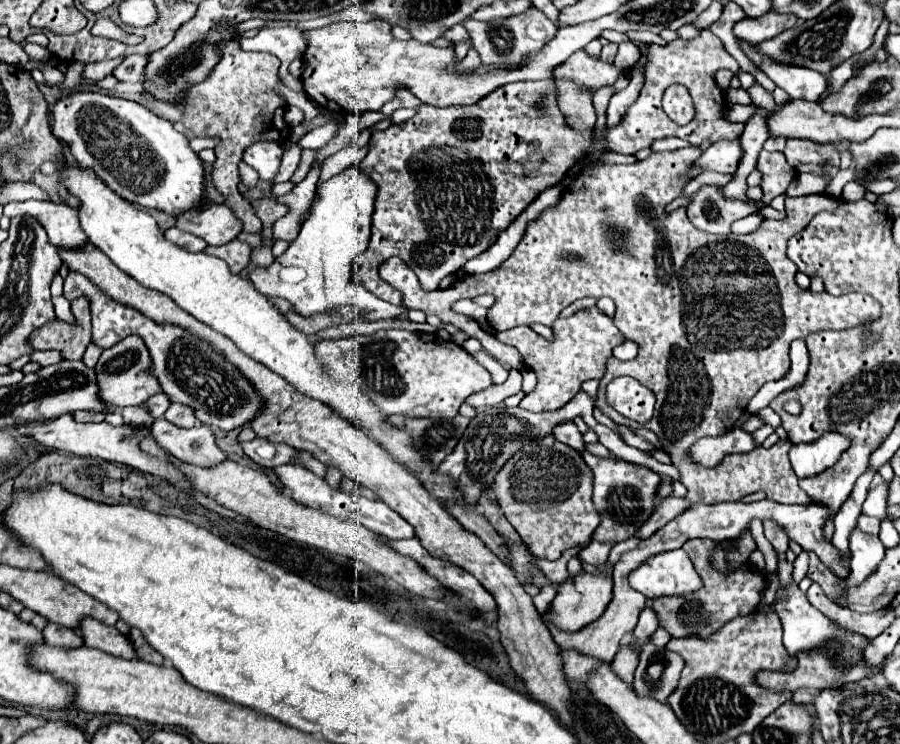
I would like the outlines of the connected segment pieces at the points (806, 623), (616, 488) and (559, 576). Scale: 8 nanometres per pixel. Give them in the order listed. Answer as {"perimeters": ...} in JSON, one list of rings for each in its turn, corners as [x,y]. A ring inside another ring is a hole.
{"perimeters":[[[[779,558],[777,578],[779,578],[779,584],[785,588],[785,596],[777,598],[773,608],[781,618],[783,644],[789,650],[789,654],[797,656],[799,650],[811,650],[813,646],[823,646],[827,640],[841,640],[843,646],[853,646],[853,648],[861,648],[861,650],[869,646],[869,642],[865,642],[865,638],[857,638],[857,634],[845,634],[845,630],[841,630],[837,624],[829,622],[829,618],[825,618],[817,608],[813,608],[809,604],[807,596],[799,590],[797,584],[793,584],[793,564],[787,562],[785,558]]],[[[591,452],[583,454],[585,462],[593,468],[595,480],[593,480],[593,502],[601,514],[601,524],[593,532],[593,540],[605,542],[621,542],[631,538],[637,532],[637,526],[649,518],[653,512],[653,502],[655,502],[655,492],[661,482],[661,476],[645,466],[625,462],[621,458],[599,458]]],[[[569,548],[569,550],[565,550],[563,554],[561,554],[561,558],[559,560],[537,560],[537,566],[541,566],[541,570],[543,570],[543,574],[551,580],[551,582],[555,582],[555,584],[559,584],[561,580],[565,580],[567,576],[569,576],[569,572],[567,572],[567,560],[569,558],[573,558],[573,556],[577,556],[579,552],[581,552],[583,548]]]]}

